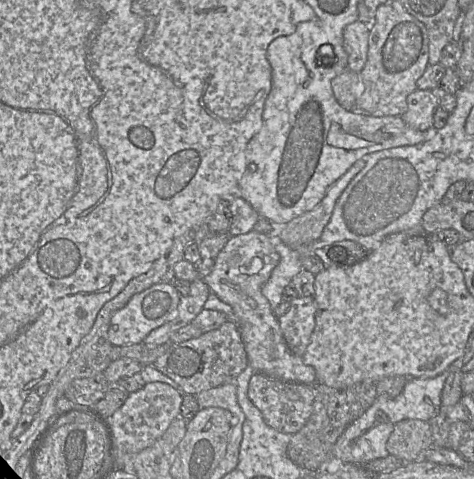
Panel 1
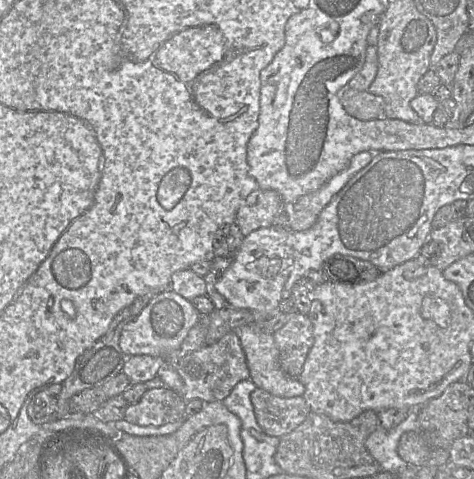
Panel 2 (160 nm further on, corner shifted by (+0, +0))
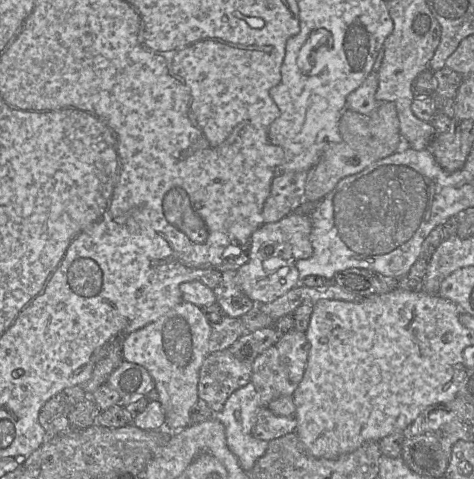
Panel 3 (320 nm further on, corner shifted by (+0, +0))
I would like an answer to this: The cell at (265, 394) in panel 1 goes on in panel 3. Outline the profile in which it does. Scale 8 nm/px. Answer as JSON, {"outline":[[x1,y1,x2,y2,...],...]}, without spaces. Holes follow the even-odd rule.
{"outline":[[260,407,252,435,260,440,270,441,295,431,295,416,278,416,268,407]]}

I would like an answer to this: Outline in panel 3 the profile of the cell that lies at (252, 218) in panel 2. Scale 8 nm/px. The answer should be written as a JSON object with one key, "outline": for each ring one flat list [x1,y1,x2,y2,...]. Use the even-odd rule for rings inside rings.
{"outline":[[308,171,285,172,276,175,271,184,270,195,262,209,262,223,277,222,298,212,304,199]]}

